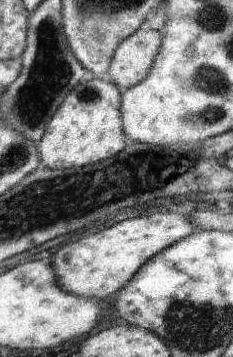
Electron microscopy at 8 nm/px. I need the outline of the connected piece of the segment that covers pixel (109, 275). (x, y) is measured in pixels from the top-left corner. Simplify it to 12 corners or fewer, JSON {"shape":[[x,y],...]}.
{"shape":[[164,211],[65,243],[62,291],[100,301],[196,231]]}

